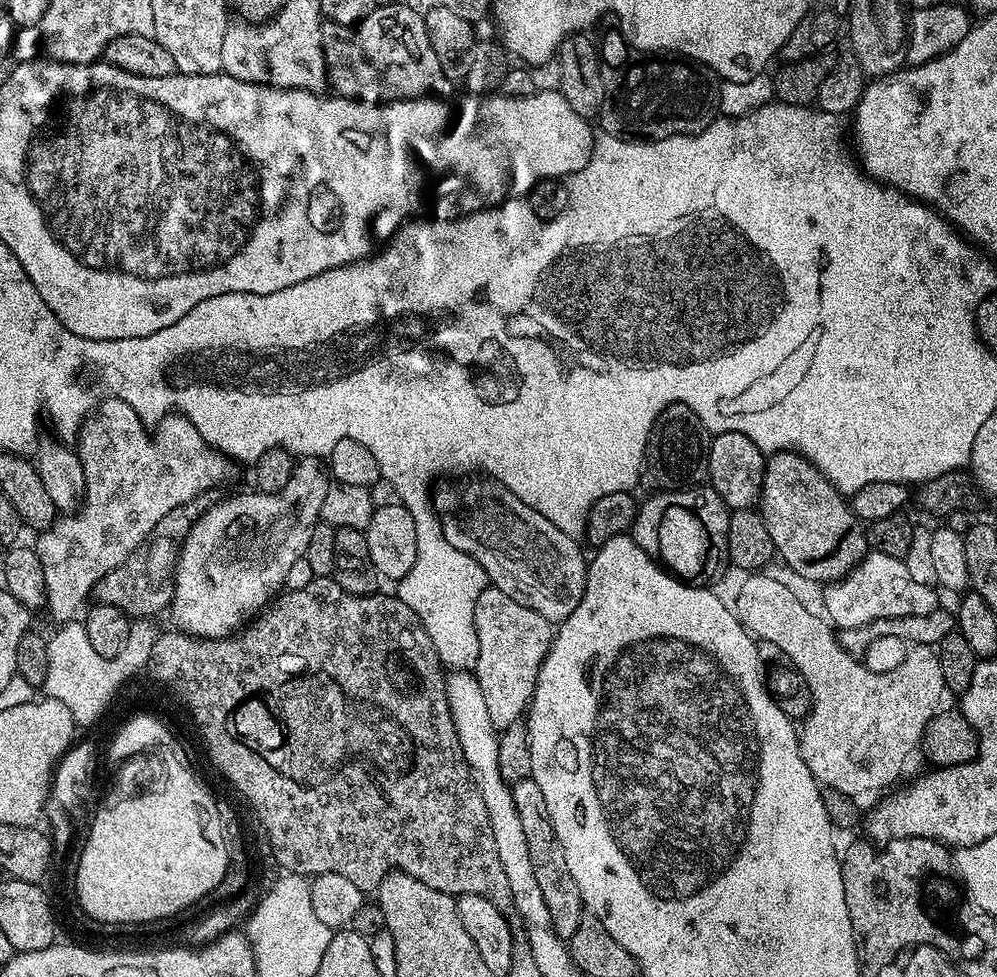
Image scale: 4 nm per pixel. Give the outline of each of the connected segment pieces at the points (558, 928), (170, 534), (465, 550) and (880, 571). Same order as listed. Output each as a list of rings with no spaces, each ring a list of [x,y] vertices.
[[[531,778],[513,783],[511,790],[518,818],[522,818],[522,830],[526,833],[526,846],[530,850],[530,862],[534,865],[534,878],[538,878],[538,887],[542,890],[542,899],[546,901],[546,910],[550,910],[550,922],[560,939],[567,942],[574,930],[578,930],[578,922],[582,922],[585,906],[578,894],[578,885],[574,878],[570,878],[564,851],[554,834],[554,826],[546,810],[546,798],[542,798],[538,782]]]
[[[209,490],[196,496],[190,502],[182,502],[178,510],[170,510],[158,526],[145,540],[136,547],[134,554],[126,558],[114,570],[110,570],[97,582],[94,596],[101,604],[118,606],[129,618],[156,618],[160,611],[167,609],[172,602],[174,586],[176,585],[176,558],[178,545],[183,537],[190,534],[194,522],[211,508],[218,499],[215,491]]]
[[[464,478],[459,482],[448,482],[440,493],[434,496],[434,511],[439,519],[440,528],[444,531],[446,542],[462,554],[470,554],[482,566],[488,575],[488,583],[493,588],[502,590],[514,602],[542,614],[549,622],[559,622],[570,618],[582,602],[582,594],[588,577],[589,561],[584,560],[580,548],[573,537],[568,536],[554,522],[542,518],[538,510],[526,506],[518,494],[502,486],[491,478]]]
[[[869,551],[850,574],[831,581],[825,588],[828,588],[824,592],[827,619],[837,629],[861,628],[870,622],[898,617],[922,617],[940,606],[939,591],[935,587],[915,581],[903,559],[882,552]]]

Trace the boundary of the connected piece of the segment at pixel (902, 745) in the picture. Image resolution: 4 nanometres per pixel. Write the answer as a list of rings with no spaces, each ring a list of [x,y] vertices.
[[[768,574],[743,577],[745,580],[736,592],[734,611],[753,637],[768,640],[783,650],[792,648],[792,660],[796,663],[792,664],[812,695],[812,709],[804,717],[798,732],[800,753],[806,766],[810,766],[810,774],[814,774],[816,783],[825,789],[842,791],[855,798],[861,798],[867,792],[891,789],[891,784],[903,774],[912,751],[915,753],[919,749],[926,726],[941,707],[940,699],[946,695],[937,649],[932,646],[909,647],[905,661],[896,670],[871,672],[866,665],[856,661],[859,659],[853,653],[842,647],[837,633],[823,619],[820,621],[814,613],[808,612],[807,606],[782,581],[764,575]]]

